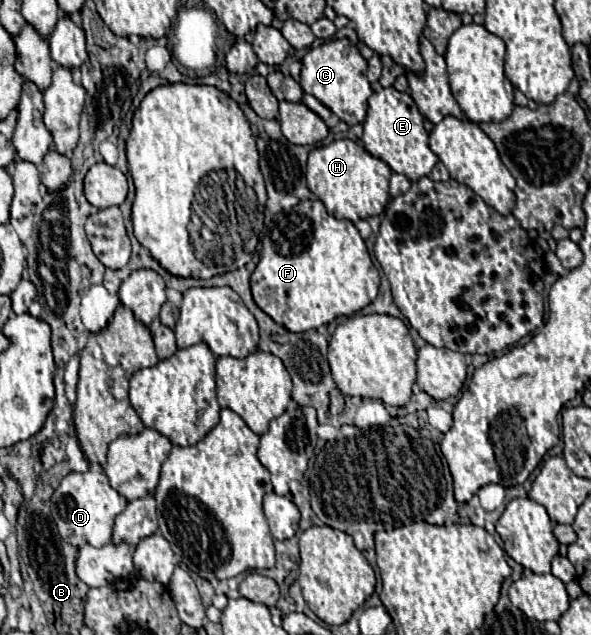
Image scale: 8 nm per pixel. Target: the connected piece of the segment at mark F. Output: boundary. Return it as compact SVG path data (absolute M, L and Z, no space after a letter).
M301 200L289 212L277 212L265 226L261 238L261 258L251 274L251 292L257 306L287 330L305 332L325 326L339 316L353 316L375 300L377 288L379 272L371 262L359 230L353 226L353 222L327 214L321 200Z

